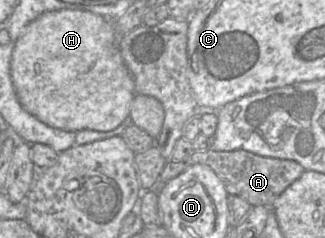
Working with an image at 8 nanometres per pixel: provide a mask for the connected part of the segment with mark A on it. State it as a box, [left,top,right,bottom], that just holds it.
[160,150,304,209]

